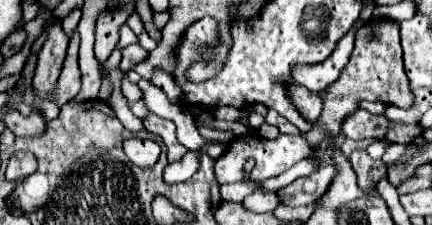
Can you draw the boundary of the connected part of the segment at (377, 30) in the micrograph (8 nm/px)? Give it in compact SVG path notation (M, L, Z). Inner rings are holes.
M372 21L366 23L362 31L356 33L356 45L348 65L344 67L340 79L320 93L324 99L324 109L314 127L304 135L310 147L316 147L330 137L336 139L342 133L342 123L350 117L360 101L382 101L408 109L412 105L412 91L408 85L408 77L402 65L402 47L400 47L400 31L394 21Z

